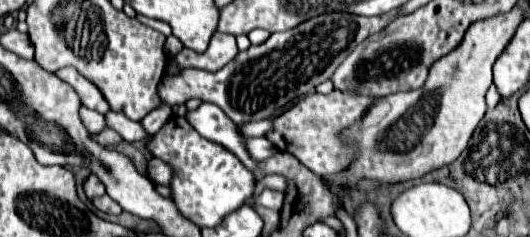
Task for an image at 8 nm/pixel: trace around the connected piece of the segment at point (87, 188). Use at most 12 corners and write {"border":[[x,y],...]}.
{"border":[[94,174],[84,182],[88,198],[106,194],[104,184]]}

